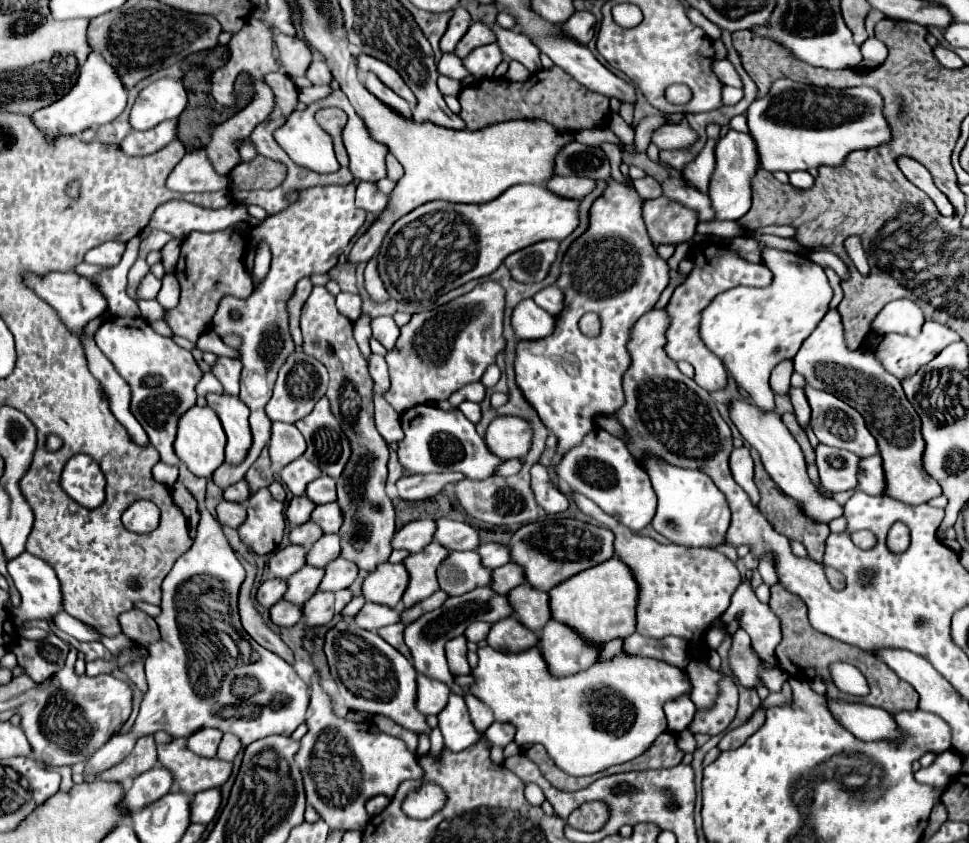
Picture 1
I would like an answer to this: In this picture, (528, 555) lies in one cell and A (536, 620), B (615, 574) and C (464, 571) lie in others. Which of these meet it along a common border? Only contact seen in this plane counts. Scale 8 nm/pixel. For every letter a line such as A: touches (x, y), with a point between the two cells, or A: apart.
A: touches (534, 587)
B: touches (580, 572)
C: apart

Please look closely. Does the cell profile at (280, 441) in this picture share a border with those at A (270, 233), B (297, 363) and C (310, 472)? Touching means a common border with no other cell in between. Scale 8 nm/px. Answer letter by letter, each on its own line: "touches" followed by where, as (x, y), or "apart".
A: touches (269, 434)
B: touches (283, 422)
C: touches (291, 462)

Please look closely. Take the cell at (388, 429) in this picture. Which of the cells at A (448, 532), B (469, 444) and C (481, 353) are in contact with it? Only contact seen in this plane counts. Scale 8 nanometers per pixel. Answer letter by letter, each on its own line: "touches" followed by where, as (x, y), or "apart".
A: apart
B: touches (401, 428)
C: touches (389, 405)

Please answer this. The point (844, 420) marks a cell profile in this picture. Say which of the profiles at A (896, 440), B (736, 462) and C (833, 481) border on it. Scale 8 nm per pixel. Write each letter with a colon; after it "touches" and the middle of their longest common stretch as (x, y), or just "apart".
A: touches (852, 408)
B: apart
C: touches (841, 448)

